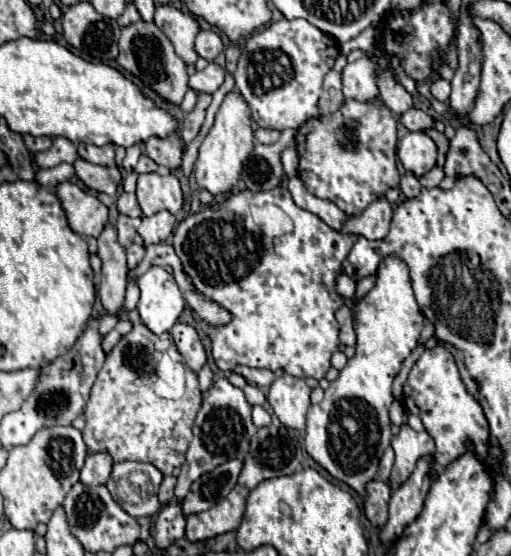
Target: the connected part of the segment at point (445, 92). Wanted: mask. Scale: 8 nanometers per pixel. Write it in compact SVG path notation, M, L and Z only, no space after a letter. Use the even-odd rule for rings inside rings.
M435 77L435 79L431 79L429 85L431 85L431 95L433 95L435 99L439 99L439 101L443 101L443 103L449 101L449 93L451 93L449 81L445 81L445 79L441 79L441 77Z

